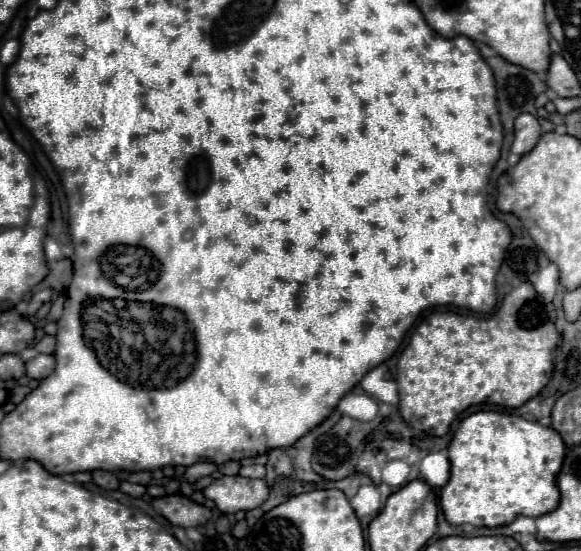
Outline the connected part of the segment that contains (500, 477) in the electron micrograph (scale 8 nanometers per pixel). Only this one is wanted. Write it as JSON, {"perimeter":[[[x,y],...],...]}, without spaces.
{"perimeter":[[[477,411],[459,423],[447,451],[451,461],[451,477],[441,491],[441,509],[451,525],[469,523],[477,527],[499,527],[509,525],[519,515],[539,517],[551,513],[559,505],[557,475],[563,465],[565,443],[551,427],[543,427],[537,421],[527,421],[517,415]]]}

